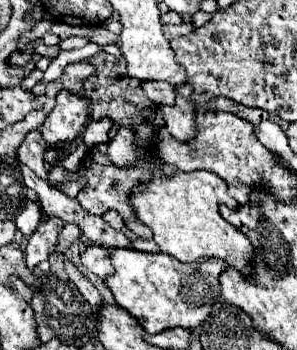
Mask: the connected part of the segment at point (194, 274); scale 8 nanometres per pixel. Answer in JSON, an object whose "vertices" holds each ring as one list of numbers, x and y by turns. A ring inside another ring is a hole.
{"vertices":[[113,249,111,263,115,273,105,279,113,291,115,303,123,305,139,325,149,333,171,327,195,329,211,313,211,305,219,299,219,275,225,269,221,259,205,259,197,263,179,263,165,253,141,253,135,249]]}

